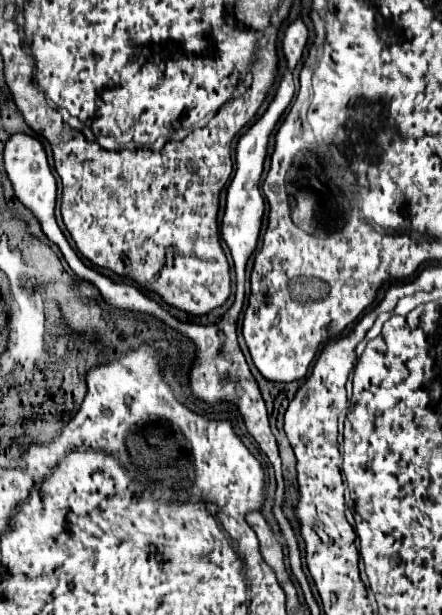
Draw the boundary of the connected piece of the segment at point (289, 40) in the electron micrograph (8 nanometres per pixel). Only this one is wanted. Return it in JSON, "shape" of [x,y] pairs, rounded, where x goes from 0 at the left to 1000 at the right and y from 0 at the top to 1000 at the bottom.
{"shape":[[[665,33],[647,52],[643,52],[643,65],[638,65],[638,81],[643,81],[643,91],[652,98],[652,111],[661,114],[674,98],[683,94],[688,88],[688,78],[697,72],[697,46],[683,33]]]}

